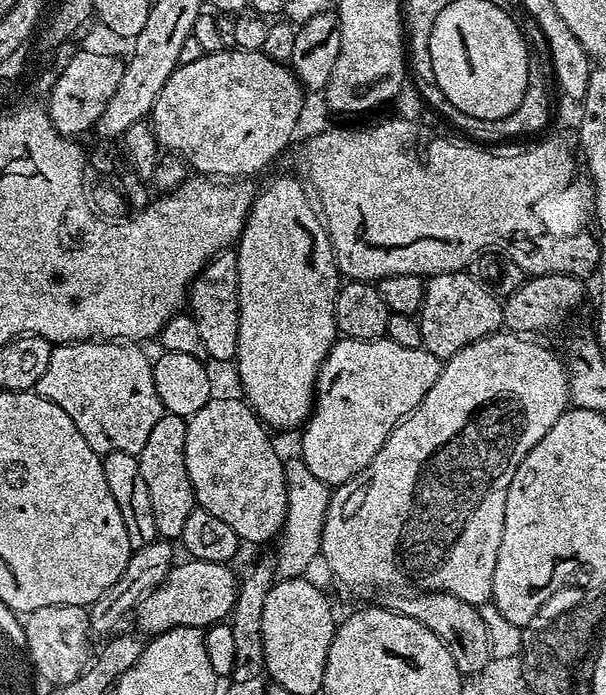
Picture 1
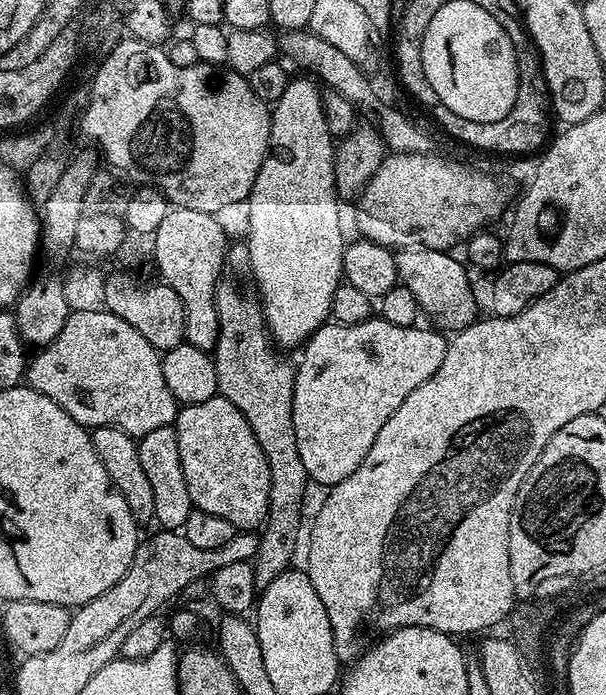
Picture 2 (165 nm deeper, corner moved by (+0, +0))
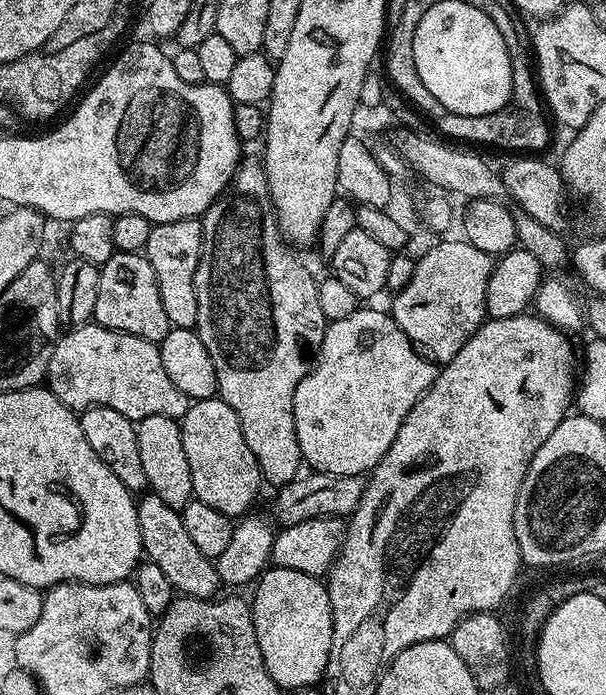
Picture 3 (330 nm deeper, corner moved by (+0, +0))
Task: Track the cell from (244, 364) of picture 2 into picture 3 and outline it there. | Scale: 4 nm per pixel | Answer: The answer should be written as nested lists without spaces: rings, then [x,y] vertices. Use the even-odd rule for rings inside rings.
[[[248,162],[241,163],[240,167],[236,169],[234,175],[232,175],[232,183],[228,185],[226,194],[221,196],[220,199],[213,202],[209,208],[204,211],[202,217],[202,250],[200,251],[200,261],[198,262],[198,270],[194,274],[194,290],[198,294],[198,318],[196,319],[196,333],[202,338],[202,346],[206,346],[206,350],[210,350],[210,362],[214,362],[214,370],[216,371],[216,391],[219,399],[226,402],[226,406],[230,406],[230,410],[234,410],[234,414],[238,414],[238,422],[242,426],[242,438],[246,438],[246,446],[250,446],[250,454],[254,454],[254,458],[258,462],[258,470],[265,485],[273,484],[273,489],[279,490],[283,484],[288,484],[291,480],[297,479],[301,475],[300,464],[302,468],[302,457],[300,454],[300,447],[298,446],[298,434],[296,433],[296,427],[294,426],[294,390],[298,390],[298,382],[302,382],[302,378],[306,378],[309,372],[314,367],[314,361],[320,354],[320,347],[324,341],[324,330],[326,327],[326,321],[322,314],[322,305],[318,303],[318,290],[316,289],[318,280],[317,277],[312,277],[308,273],[308,268],[302,261],[296,257],[297,249],[293,245],[289,244],[284,239],[284,233],[280,231],[280,224],[276,220],[276,208],[272,205],[270,199],[270,186],[268,185],[268,178],[264,173],[263,163],[256,162],[256,164],[248,164]]]

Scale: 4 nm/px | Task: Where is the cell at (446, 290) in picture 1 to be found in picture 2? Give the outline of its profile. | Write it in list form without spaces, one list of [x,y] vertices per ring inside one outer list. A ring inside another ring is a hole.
[[[402,248],[396,252],[396,265],[399,283],[414,294],[421,313],[429,316],[437,329],[455,334],[476,321],[478,312],[476,296],[468,281],[469,269],[463,263],[460,265],[452,255],[451,251],[438,248]]]

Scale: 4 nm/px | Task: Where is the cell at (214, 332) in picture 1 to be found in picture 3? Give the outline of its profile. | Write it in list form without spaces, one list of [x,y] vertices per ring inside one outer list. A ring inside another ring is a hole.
[[[196,218],[153,224],[150,230],[143,255],[148,257],[150,266],[154,266],[154,278],[158,278],[158,294],[162,294],[162,306],[171,327],[196,327],[198,294],[194,290],[194,274],[198,270],[203,237],[202,223]]]

